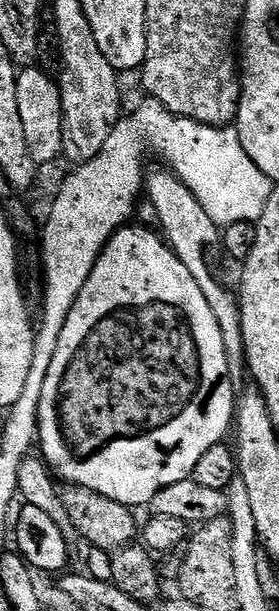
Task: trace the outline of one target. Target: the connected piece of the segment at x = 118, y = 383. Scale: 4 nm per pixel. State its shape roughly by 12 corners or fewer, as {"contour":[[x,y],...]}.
{"contour":[[156,230],[109,238],[40,458],[124,507],[230,434],[219,321]]}

